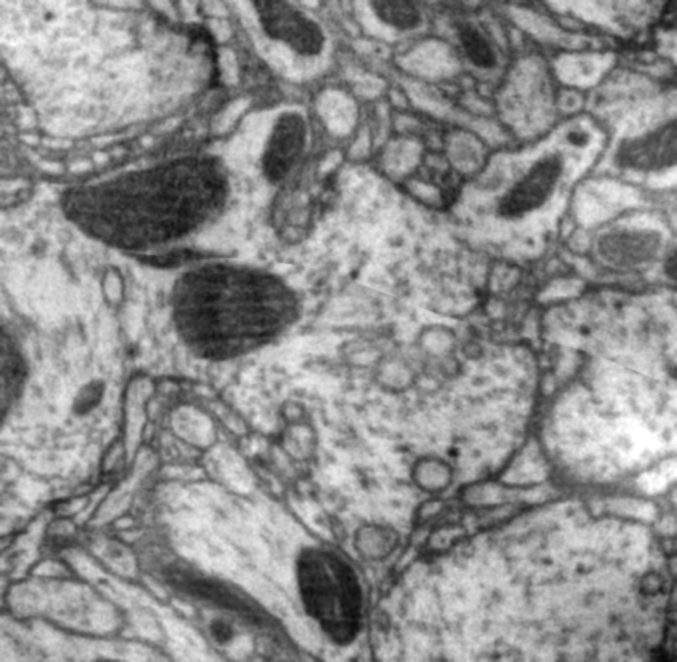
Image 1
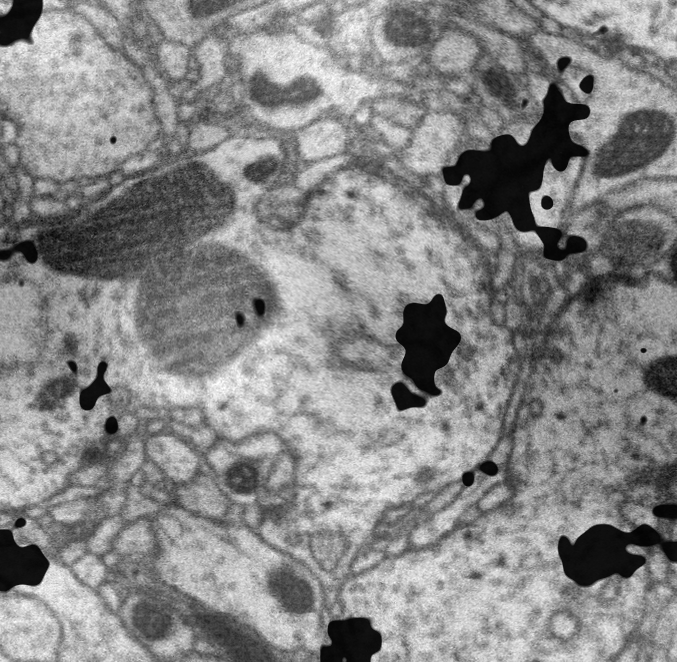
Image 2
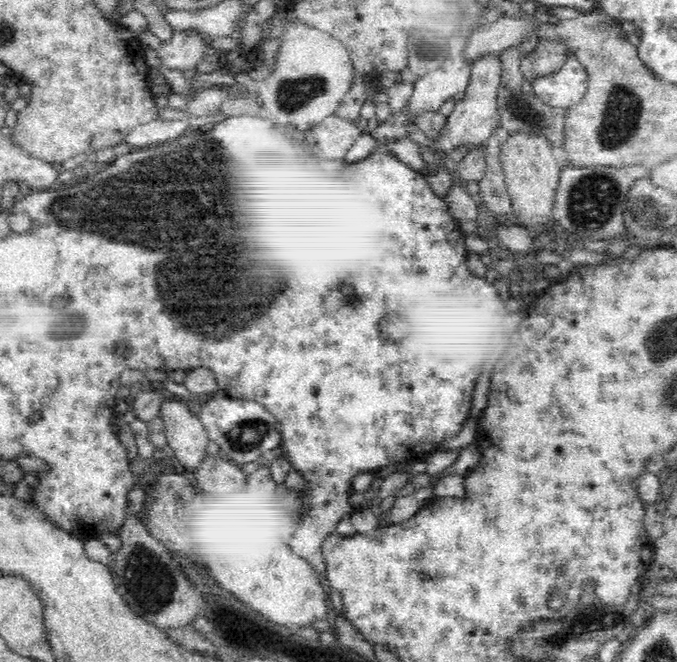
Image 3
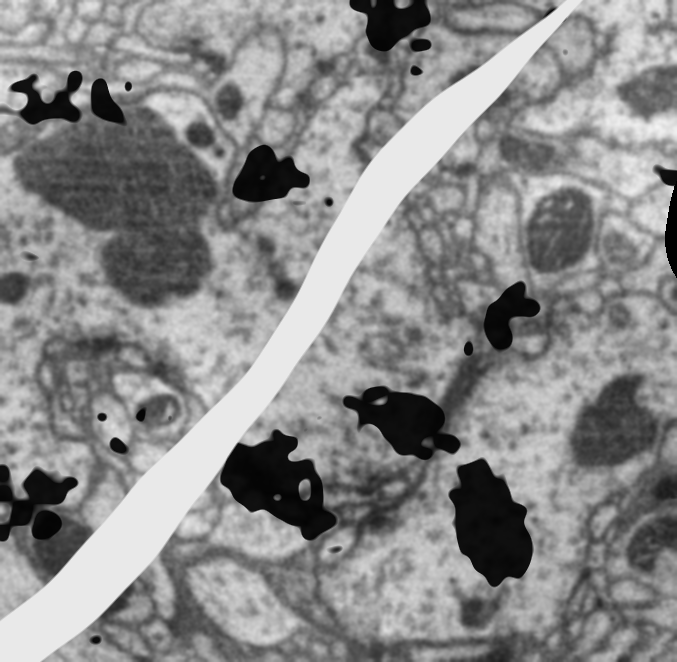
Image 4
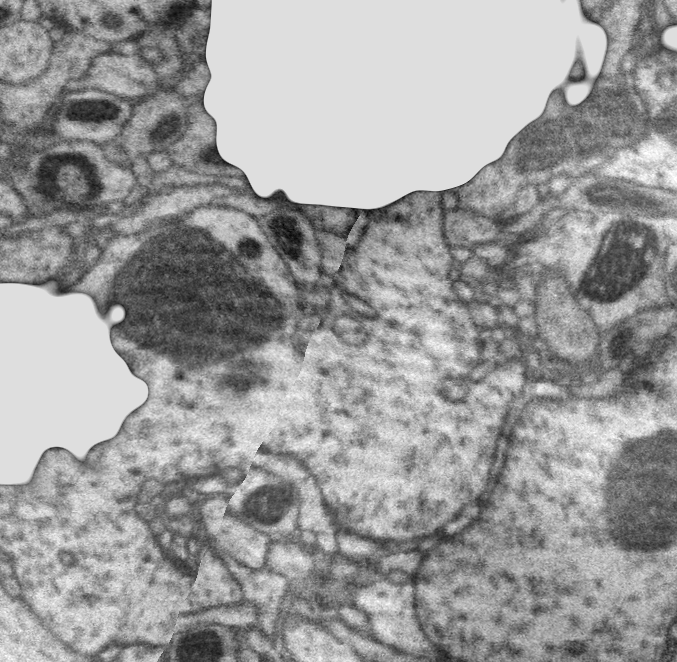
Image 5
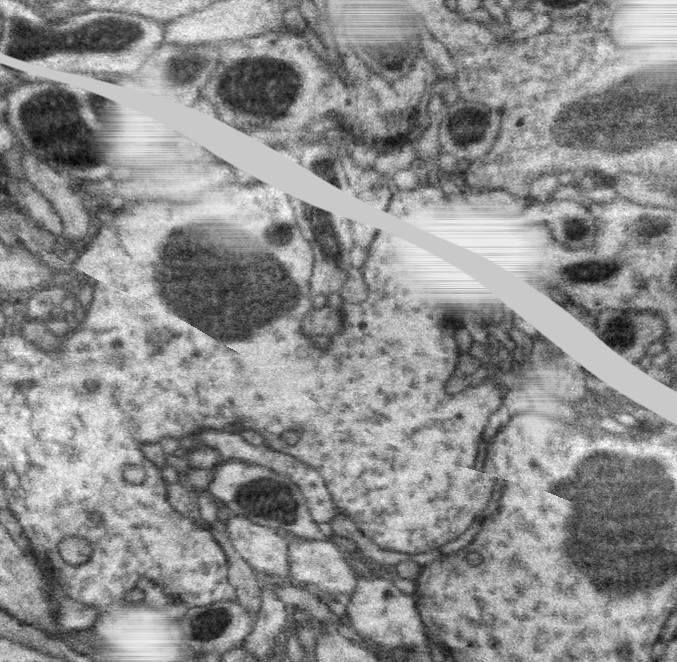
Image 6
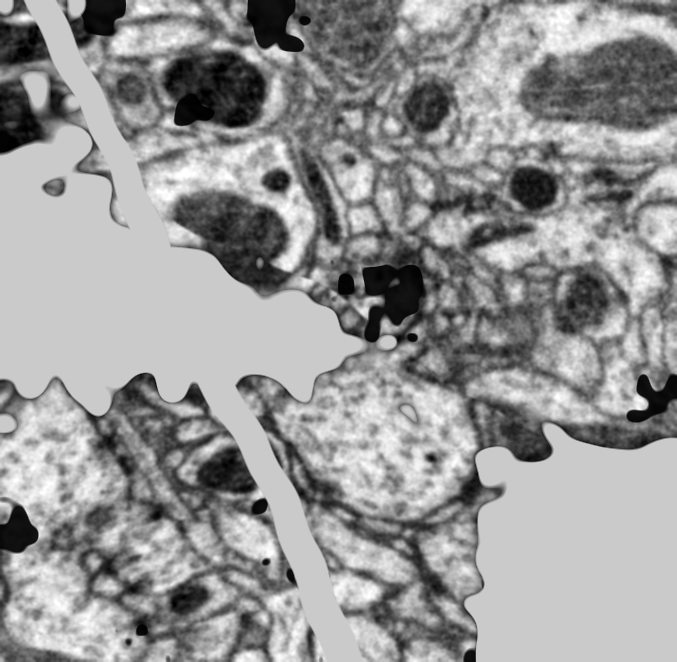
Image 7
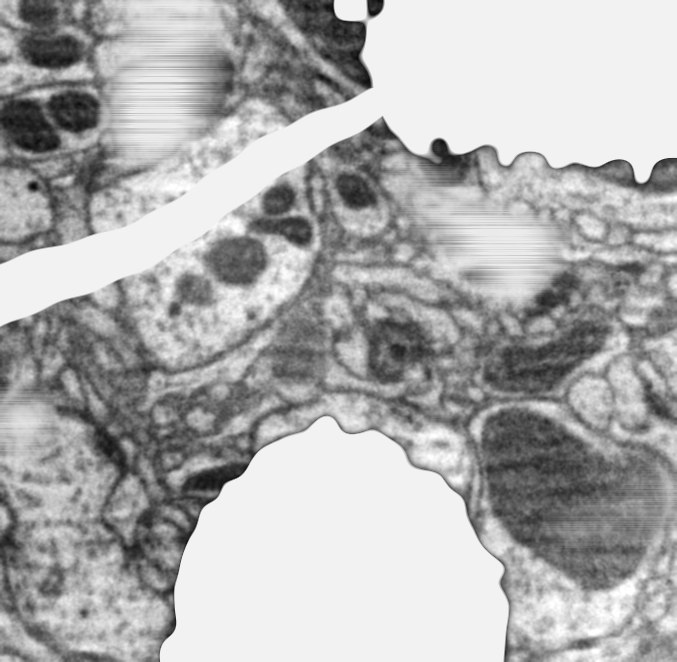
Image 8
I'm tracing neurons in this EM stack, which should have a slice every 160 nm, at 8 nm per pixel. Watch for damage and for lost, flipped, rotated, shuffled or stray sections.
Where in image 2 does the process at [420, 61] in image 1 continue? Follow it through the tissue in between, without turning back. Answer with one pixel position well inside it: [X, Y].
[458, 48]

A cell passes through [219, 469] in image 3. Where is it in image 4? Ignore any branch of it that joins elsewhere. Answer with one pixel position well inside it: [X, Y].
[146, 458]

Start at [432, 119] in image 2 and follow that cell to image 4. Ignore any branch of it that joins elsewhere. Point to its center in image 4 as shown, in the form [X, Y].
[447, 60]

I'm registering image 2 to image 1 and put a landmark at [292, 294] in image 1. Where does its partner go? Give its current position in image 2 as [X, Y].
[248, 271]

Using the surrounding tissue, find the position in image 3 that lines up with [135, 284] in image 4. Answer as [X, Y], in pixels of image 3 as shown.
[205, 310]

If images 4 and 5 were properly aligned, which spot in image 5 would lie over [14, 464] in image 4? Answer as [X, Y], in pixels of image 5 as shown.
[124, 611]

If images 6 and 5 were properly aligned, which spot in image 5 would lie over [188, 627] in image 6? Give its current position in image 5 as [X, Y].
[193, 648]

